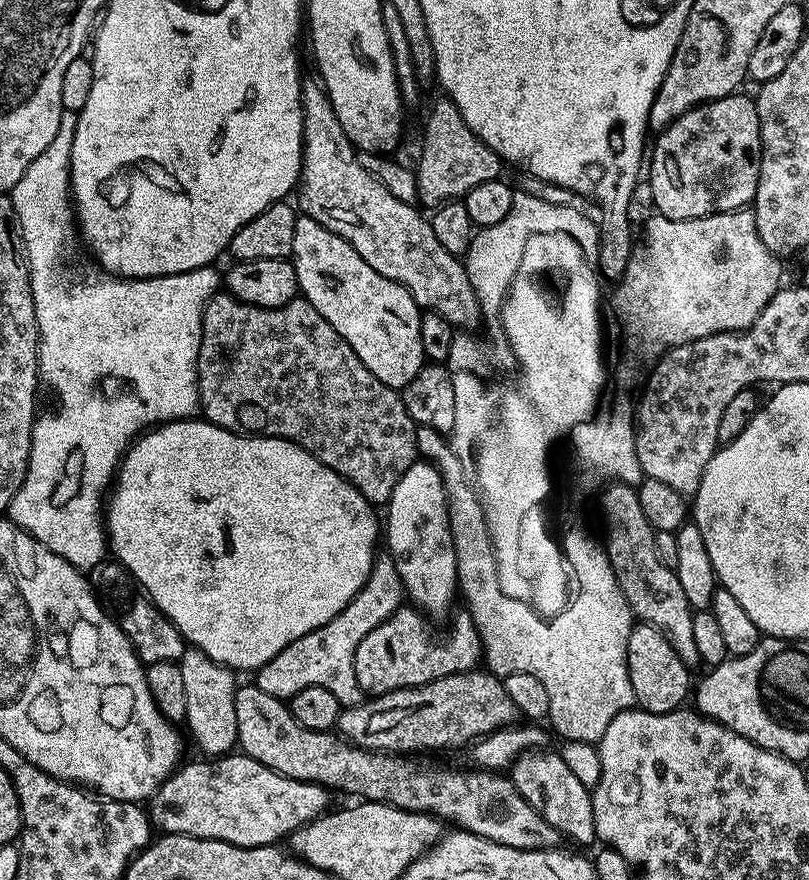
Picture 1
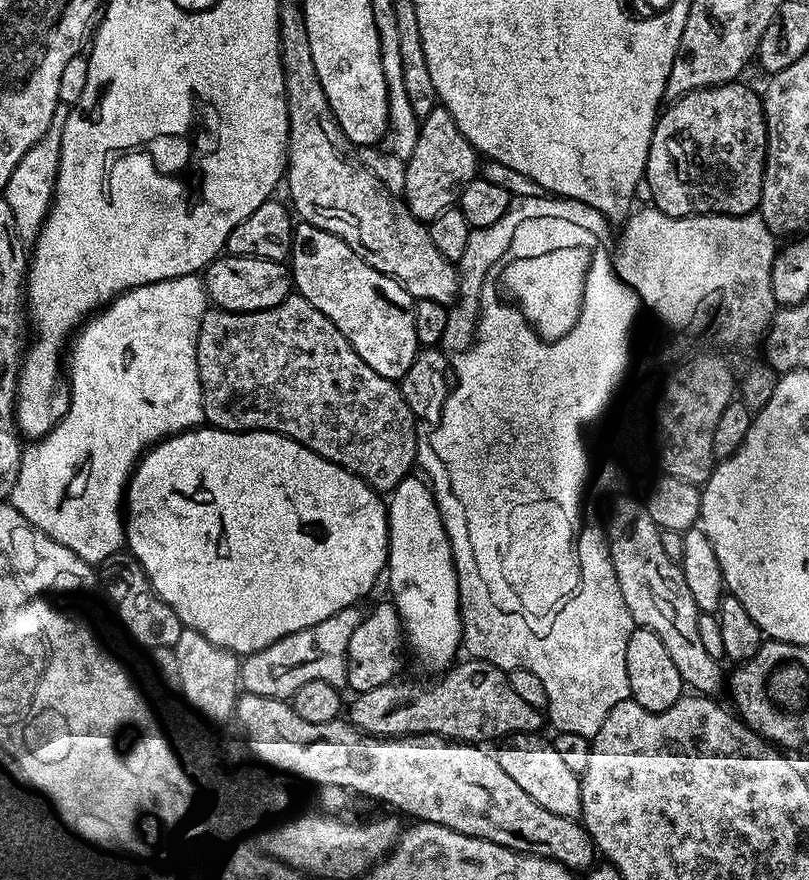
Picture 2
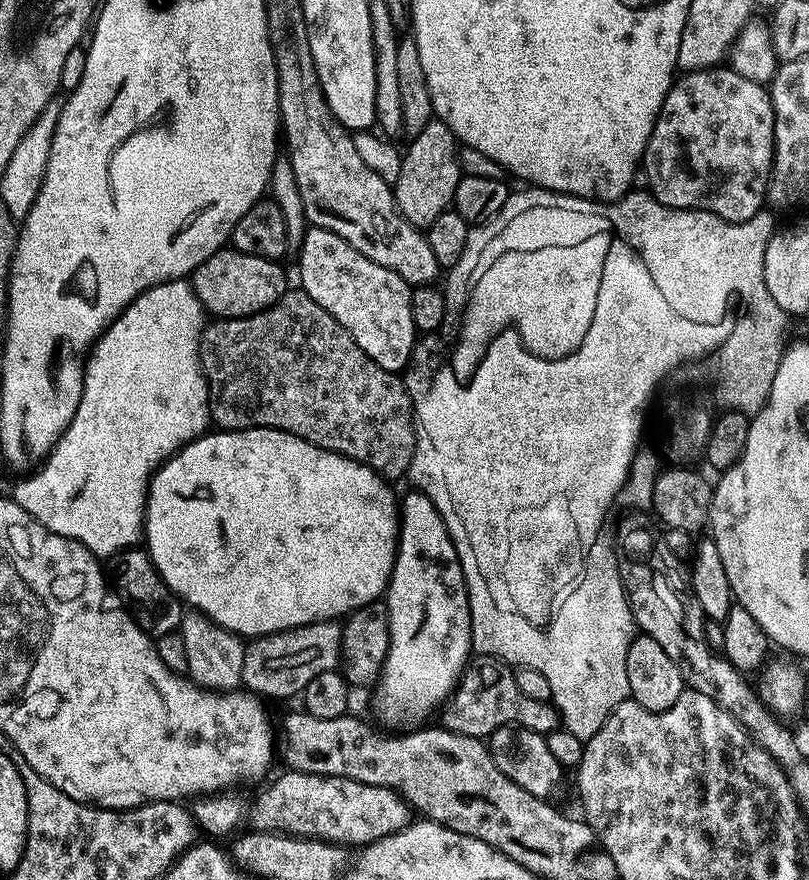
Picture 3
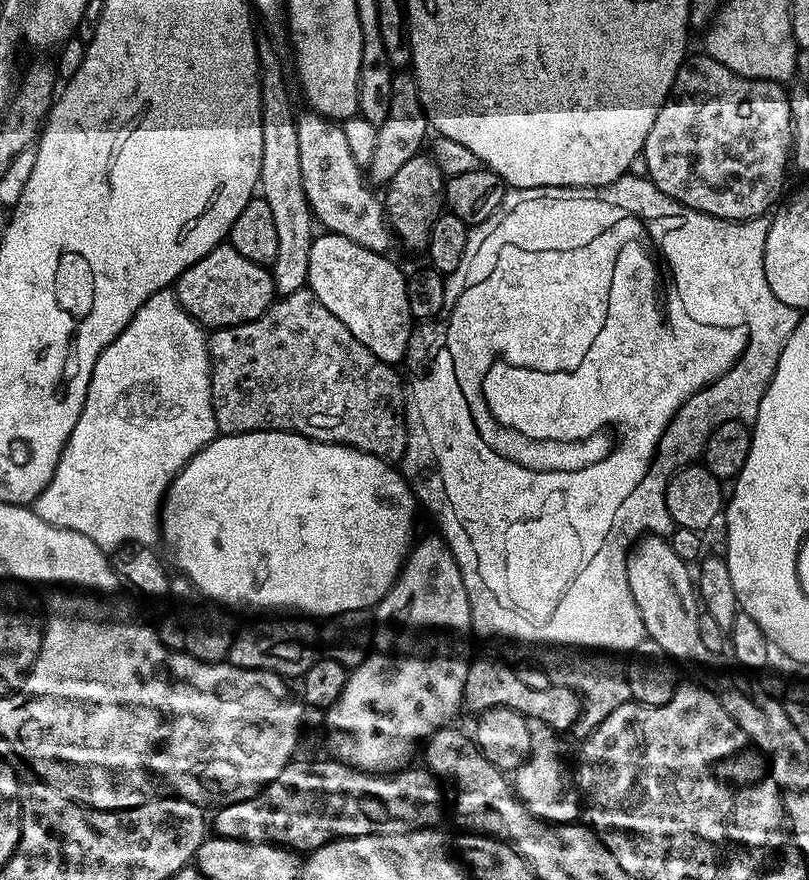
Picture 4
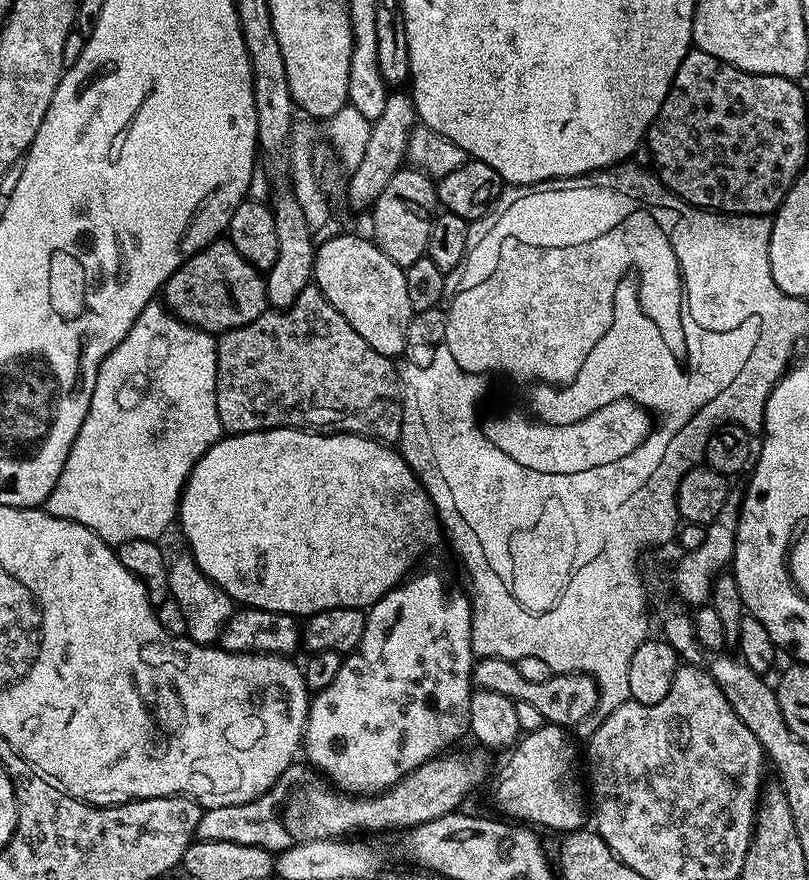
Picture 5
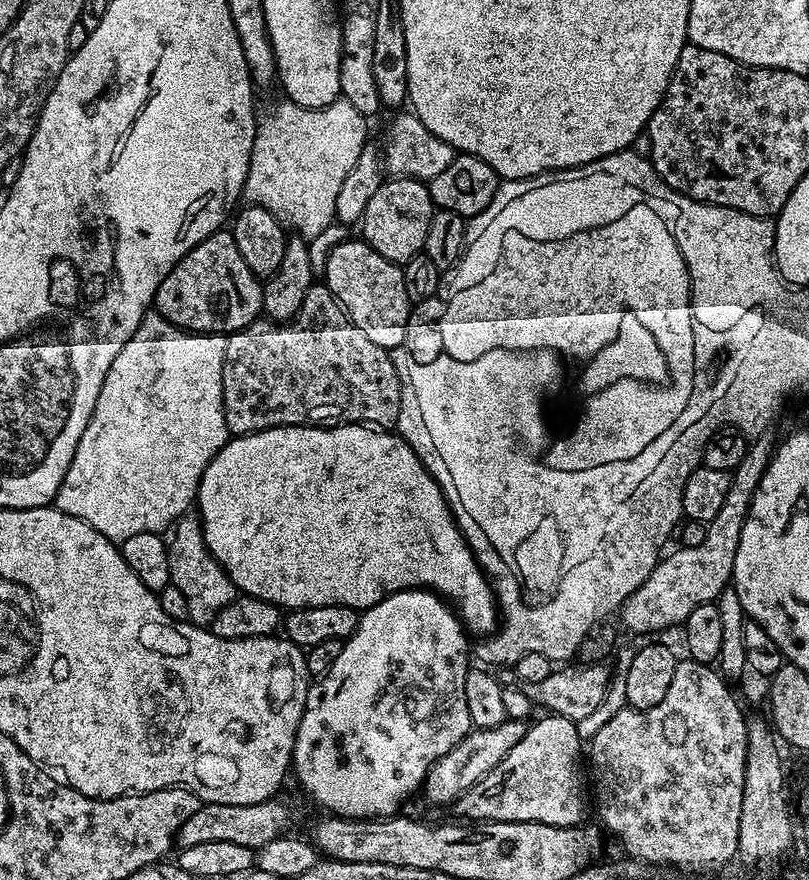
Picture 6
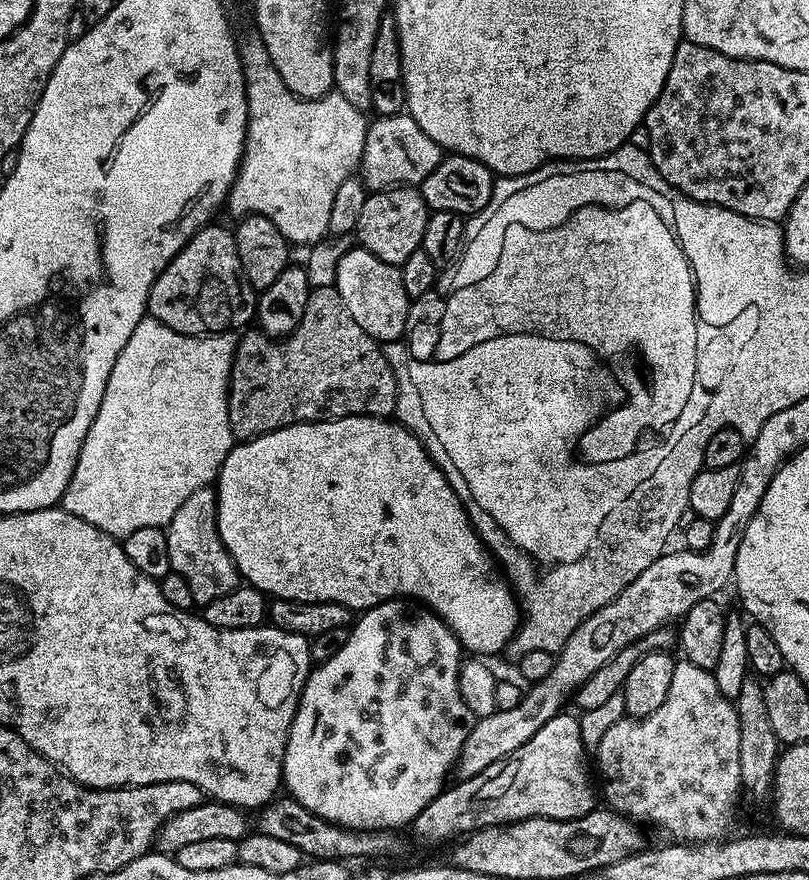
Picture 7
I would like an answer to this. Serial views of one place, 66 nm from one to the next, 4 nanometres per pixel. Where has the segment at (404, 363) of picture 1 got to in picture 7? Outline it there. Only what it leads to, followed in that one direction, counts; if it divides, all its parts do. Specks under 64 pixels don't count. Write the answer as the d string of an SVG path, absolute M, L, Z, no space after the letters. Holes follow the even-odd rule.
M353 246L342 254L337 264L335 288L346 306L350 310L350 318L366 330L366 334L373 336L378 342L397 341L405 335L406 314L409 299L406 286L402 286L402 274L394 264L382 262L382 258L374 258L365 248Z

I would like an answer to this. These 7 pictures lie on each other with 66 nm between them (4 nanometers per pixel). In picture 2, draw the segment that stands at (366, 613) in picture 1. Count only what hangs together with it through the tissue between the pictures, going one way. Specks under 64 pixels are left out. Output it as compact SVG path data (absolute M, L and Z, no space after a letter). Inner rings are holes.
M359 607L344 608L337 616L318 622L301 632L292 632L260 652L253 652L242 660L242 688L266 698L288 700L306 682L330 682L343 685L348 679L348 643L360 624Z

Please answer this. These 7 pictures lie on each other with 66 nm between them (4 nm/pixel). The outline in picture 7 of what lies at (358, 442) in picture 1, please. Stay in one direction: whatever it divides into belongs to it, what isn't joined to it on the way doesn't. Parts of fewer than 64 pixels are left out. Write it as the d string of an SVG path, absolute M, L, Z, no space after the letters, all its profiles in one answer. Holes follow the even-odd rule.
M333 287L313 288L310 298L306 302L306 314L302 314L302 322L289 336L283 338L273 338L264 335L259 330L253 332L245 331L236 342L236 357L232 359L232 378L228 390L228 413L230 414L230 430L237 441L253 440L256 436L261 436L267 432L273 432L279 428L285 428L291 424L310 424L314 420L337 420L343 416L383 416L391 417L396 410L396 375L392 372L391 363L384 356L383 347L354 318L350 318L350 310L342 302L338 290Z

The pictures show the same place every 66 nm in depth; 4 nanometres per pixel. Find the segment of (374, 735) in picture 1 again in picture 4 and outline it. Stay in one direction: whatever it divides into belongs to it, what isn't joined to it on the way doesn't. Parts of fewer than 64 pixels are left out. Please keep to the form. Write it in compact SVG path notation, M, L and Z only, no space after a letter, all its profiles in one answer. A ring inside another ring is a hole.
M476 660L468 665L466 686L464 687L464 708L479 714L491 708L509 708L526 718L538 718L538 722L546 722L553 733L559 734L575 729L576 720L580 716L580 693L565 686L563 683L553 683L546 690L530 690L530 686L518 678L515 667L510 663L503 664L500 660Z

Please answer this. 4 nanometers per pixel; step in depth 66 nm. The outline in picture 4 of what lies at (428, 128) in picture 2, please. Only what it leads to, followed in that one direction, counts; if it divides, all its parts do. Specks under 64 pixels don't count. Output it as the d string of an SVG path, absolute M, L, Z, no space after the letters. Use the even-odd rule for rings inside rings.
M421 154L401 166L398 174L394 174L394 178L383 189L382 203L395 239L399 243L401 240L412 252L419 248L420 251L427 249L430 230L445 207L445 179L431 155Z

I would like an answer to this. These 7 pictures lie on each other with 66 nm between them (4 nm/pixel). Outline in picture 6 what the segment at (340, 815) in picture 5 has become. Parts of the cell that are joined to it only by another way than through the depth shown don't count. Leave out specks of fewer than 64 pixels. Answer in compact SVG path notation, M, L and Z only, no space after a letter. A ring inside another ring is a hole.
M507 719L493 728L477 728L468 732L458 746L442 754L442 758L430 766L422 785L422 796L432 804L455 805L456 799L466 794L474 782L482 782L482 778L486 778L486 774L490 774L490 770L494 770L494 766L498 766L514 746L518 746L518 742L522 742L525 727L525 721ZM280 798L246 806L201 803L198 814L182 822L174 844L177 849L181 849L186 846L198 846L201 842L234 842L237 846L259 850L279 836L285 835L289 831L288 823L291 820L292 812Z

